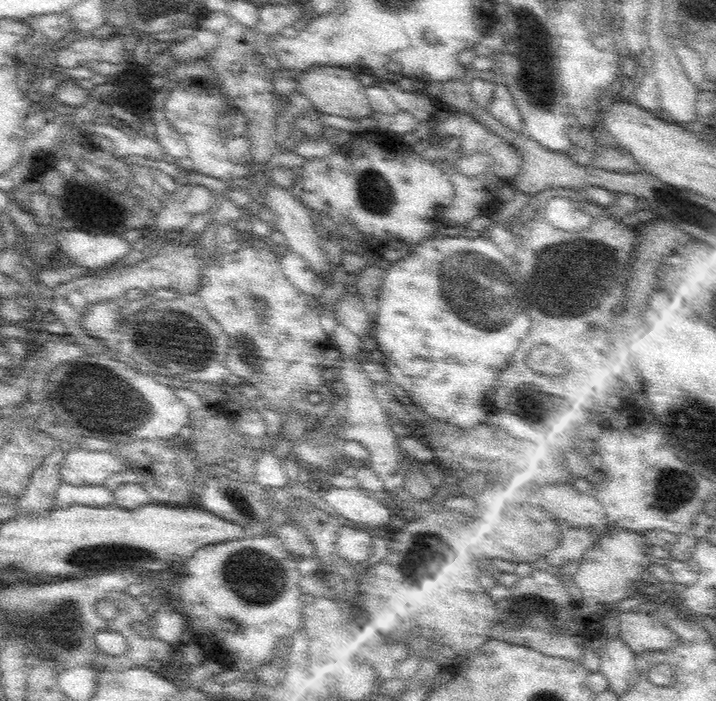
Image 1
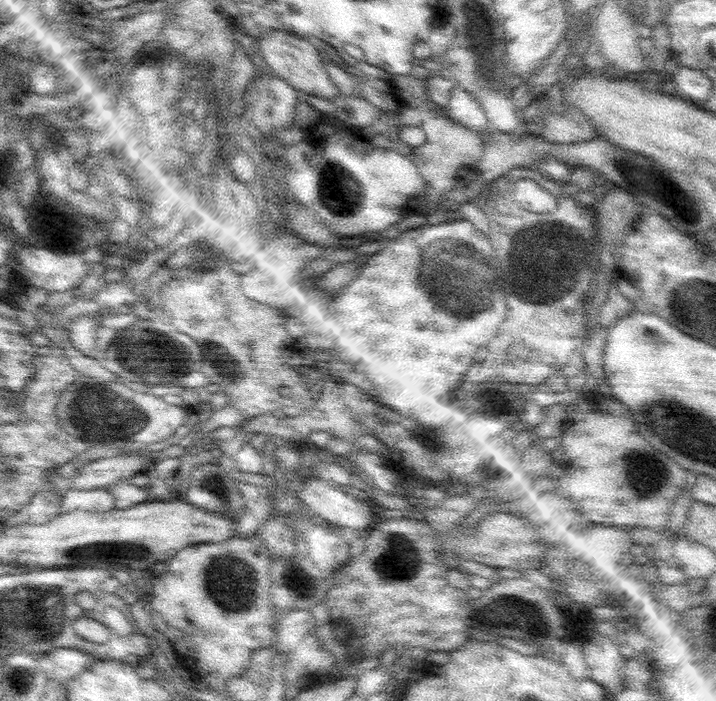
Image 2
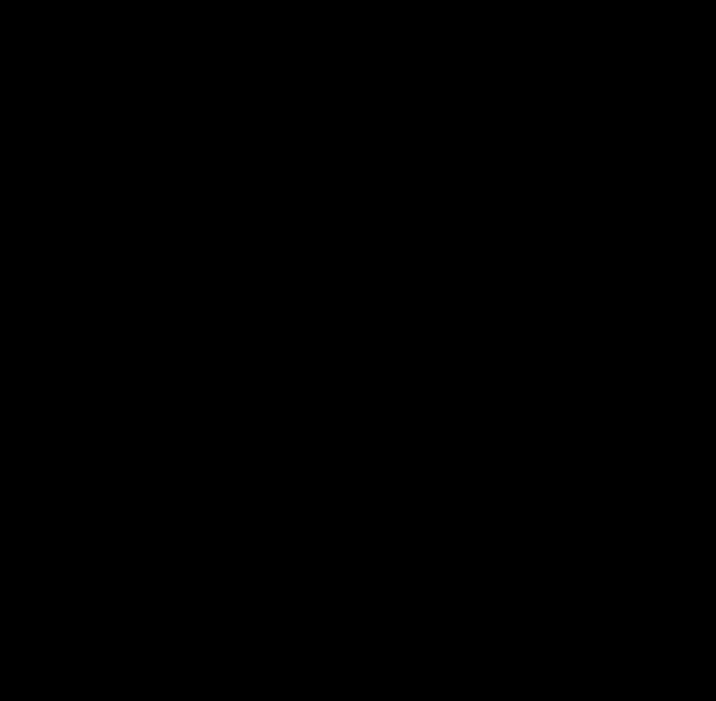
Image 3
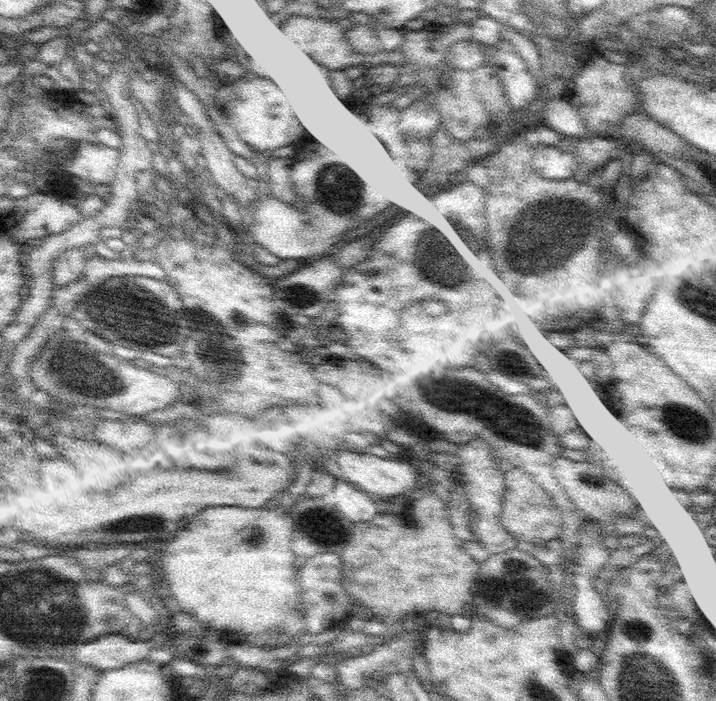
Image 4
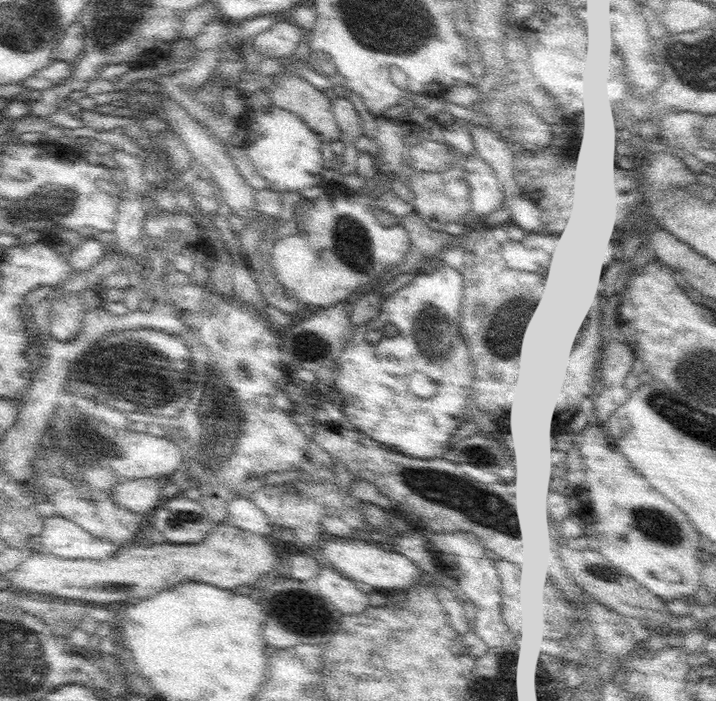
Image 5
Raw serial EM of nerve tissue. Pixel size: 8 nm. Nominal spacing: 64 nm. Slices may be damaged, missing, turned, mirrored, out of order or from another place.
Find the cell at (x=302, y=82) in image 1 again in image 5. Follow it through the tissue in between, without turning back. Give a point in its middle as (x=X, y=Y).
(x=292, y=94)

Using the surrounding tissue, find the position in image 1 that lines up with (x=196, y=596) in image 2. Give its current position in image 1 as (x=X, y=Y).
(x=221, y=591)

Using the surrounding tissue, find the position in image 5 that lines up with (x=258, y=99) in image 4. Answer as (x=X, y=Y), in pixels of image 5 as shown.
(x=280, y=136)

